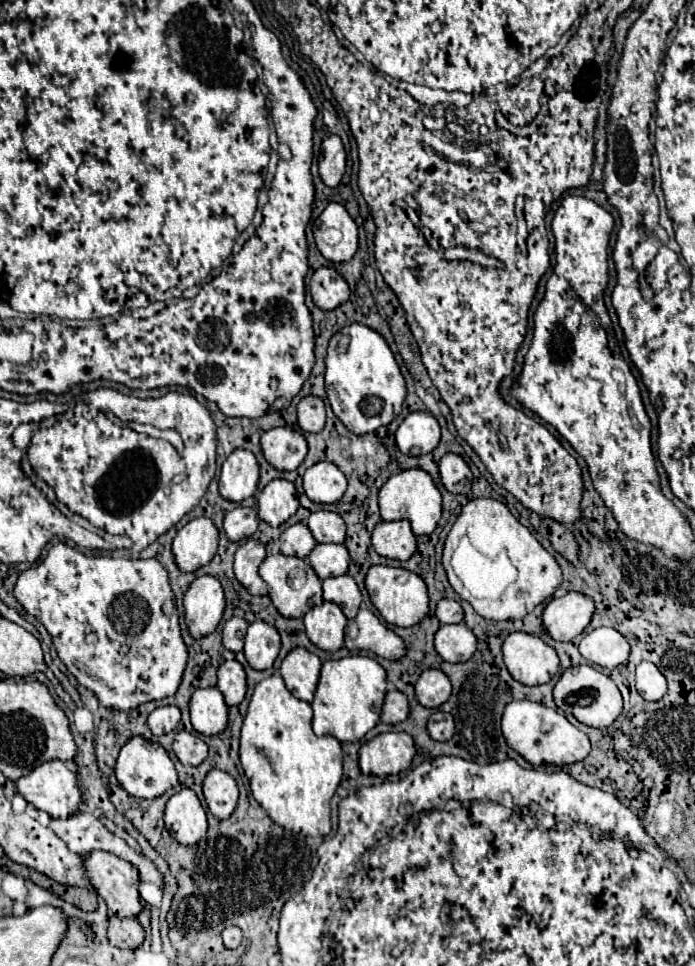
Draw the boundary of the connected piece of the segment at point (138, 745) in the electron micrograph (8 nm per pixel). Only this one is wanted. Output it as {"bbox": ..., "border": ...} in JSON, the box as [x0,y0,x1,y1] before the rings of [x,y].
{"bbox":[115,736,177,798],"border":[[[131,736],[125,746],[119,752],[117,766],[115,766],[115,776],[119,784],[137,798],[155,798],[167,792],[177,784],[177,772],[175,766],[167,754],[167,750],[159,742],[149,742],[143,736]]]}

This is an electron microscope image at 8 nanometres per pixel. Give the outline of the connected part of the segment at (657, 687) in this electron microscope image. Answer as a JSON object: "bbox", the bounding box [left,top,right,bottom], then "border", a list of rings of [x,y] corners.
{"bbox":[637,662,667,700],"border":[[[641,662],[637,666],[637,692],[645,700],[661,700],[667,694],[667,680],[653,662]]]}

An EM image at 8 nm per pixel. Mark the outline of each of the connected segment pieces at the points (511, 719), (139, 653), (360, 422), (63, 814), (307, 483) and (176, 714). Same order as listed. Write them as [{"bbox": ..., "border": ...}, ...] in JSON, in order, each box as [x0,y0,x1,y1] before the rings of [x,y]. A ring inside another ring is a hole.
[{"bbox":[501,700,591,766],"border":[[[531,700],[507,704],[501,720],[501,730],[507,744],[533,766],[575,764],[579,760],[585,760],[591,752],[591,744],[585,732],[575,728],[563,714],[557,714],[557,710],[547,708],[543,704],[535,704]]]},{"bbox":[15,542,189,710],"border":[[[55,542],[43,562],[23,570],[15,584],[15,598],[29,614],[35,614],[53,636],[59,658],[107,708],[131,710],[149,700],[163,700],[177,692],[189,658],[181,636],[179,614],[173,604],[167,570],[155,558],[87,556],[65,542]]]},{"bbox":[325,322,407,434],"border":[[[357,322],[341,328],[329,340],[325,364],[325,390],[331,408],[351,432],[369,434],[379,426],[387,426],[399,416],[407,396],[405,378],[391,348],[377,330]]]},{"bbox":[15,760,83,818],"border":[[[51,760],[33,768],[27,776],[19,778],[15,784],[17,784],[17,792],[27,802],[35,804],[39,810],[49,812],[53,818],[69,818],[77,814],[79,806],[83,804],[83,788],[77,782],[77,774],[71,772],[61,760]]]},{"bbox":[303,462,347,504],"border":[[[317,462],[305,472],[303,488],[313,502],[333,504],[347,490],[347,476],[333,462]]]},{"bbox":[147,706,181,736],"border":[[[159,706],[149,714],[147,724],[155,736],[161,736],[175,730],[179,720],[181,720],[181,710],[177,706]]]}]

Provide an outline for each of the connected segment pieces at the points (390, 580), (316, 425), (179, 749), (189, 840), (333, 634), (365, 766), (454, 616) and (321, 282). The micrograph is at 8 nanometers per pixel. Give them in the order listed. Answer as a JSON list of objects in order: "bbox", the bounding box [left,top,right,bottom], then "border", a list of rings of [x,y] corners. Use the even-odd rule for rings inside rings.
[{"bbox":[365,566,429,628],"border":[[[375,566],[371,568],[371,572],[367,572],[365,586],[367,586],[371,602],[375,604],[375,608],[381,612],[381,616],[389,624],[409,628],[409,626],[419,624],[429,612],[427,584],[415,572],[409,572],[405,568],[393,568],[393,566]]]},{"bbox":[297,396,325,432],"border":[[[305,396],[297,406],[299,426],[305,432],[319,432],[325,426],[325,404],[319,396]]]},{"bbox":[173,730,209,766],"border":[[[185,730],[177,732],[173,750],[183,764],[191,764],[191,766],[199,766],[207,758],[207,752],[209,752],[207,744],[203,742],[203,738],[199,734],[185,732]]]},{"bbox":[165,788,207,844],"border":[[[183,788],[167,800],[165,826],[181,844],[197,844],[207,834],[207,814],[191,788]]]},{"bbox":[305,602,347,650],"border":[[[335,602],[313,606],[305,616],[305,630],[309,640],[321,650],[339,650],[343,646],[343,628],[347,618]]]},{"bbox":[359,732,415,776],"border":[[[385,732],[361,746],[359,766],[363,774],[391,776],[407,770],[415,752],[415,740],[411,734]]]},{"bbox":[437,598,463,624],"border":[[[443,598],[437,604],[437,618],[441,624],[459,624],[463,622],[463,608],[457,600]]]},{"bbox":[311,268,349,310],"border":[[[319,268],[311,278],[311,296],[321,310],[333,310],[349,300],[349,286],[335,268]]]}]

